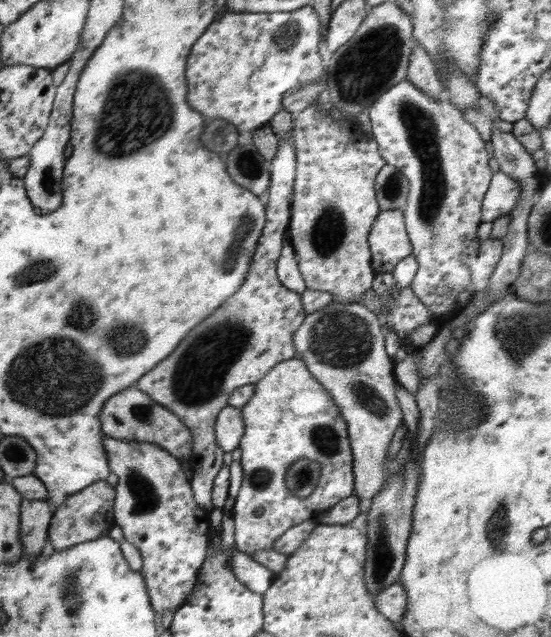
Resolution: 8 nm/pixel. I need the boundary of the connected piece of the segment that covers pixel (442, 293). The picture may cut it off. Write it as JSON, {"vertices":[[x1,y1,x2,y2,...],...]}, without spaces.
{"vertices":[[403,78,390,90,383,91,366,111,380,156,400,170,409,184,403,215,413,248,411,254,419,265,409,286,433,315,446,316,453,313,454,308,460,308,470,294,470,266,474,264,484,241,478,236,477,230,482,201,494,173,488,166,490,156,486,151,486,142,476,127,464,120,463,111,453,102,445,97,438,99,429,96,414,86,409,78]]}

